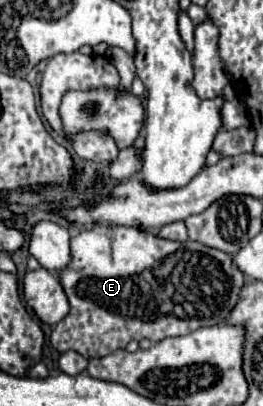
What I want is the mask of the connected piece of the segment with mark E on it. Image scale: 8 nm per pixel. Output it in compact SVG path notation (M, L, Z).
M97 225L91 231L79 231L71 237L71 255L71 265L61 271L61 285L69 297L71 311L55 325L51 345L59 349L59 353L73 349L87 359L105 357L117 349L125 349L131 339L151 339L157 343L167 337L187 335L201 327L219 325L227 321L247 283L229 253L195 241L179 243L161 239L137 227Z

